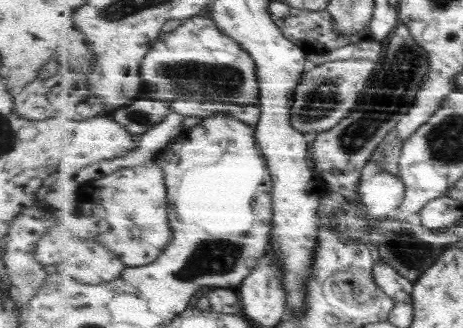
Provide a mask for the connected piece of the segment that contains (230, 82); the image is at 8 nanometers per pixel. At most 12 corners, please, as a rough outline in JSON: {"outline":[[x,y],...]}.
{"outline":[[211,16],[146,55],[145,94],[257,105],[252,52]]}

